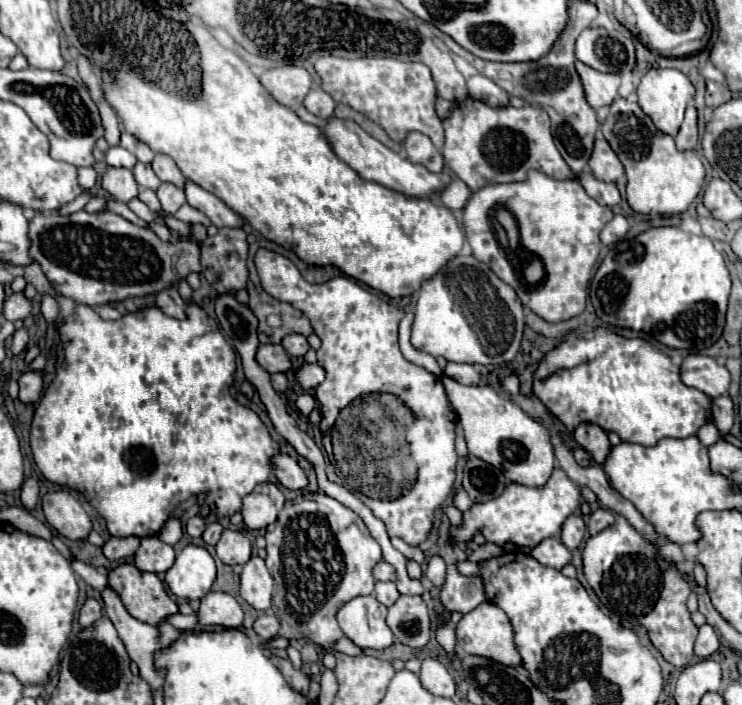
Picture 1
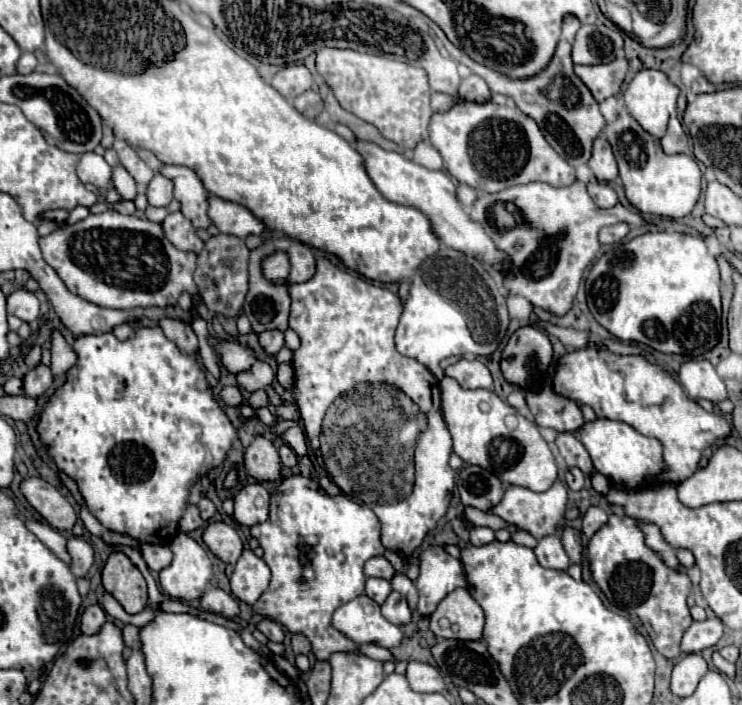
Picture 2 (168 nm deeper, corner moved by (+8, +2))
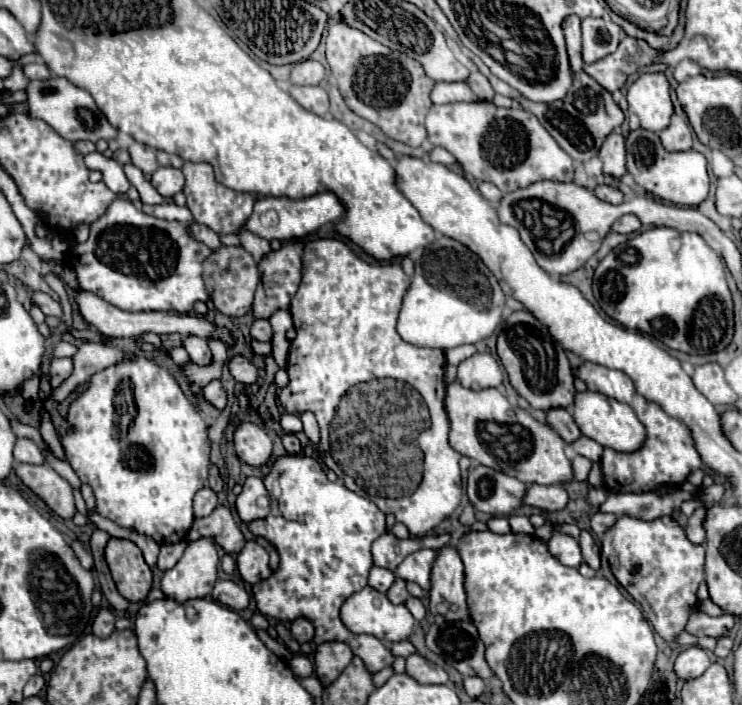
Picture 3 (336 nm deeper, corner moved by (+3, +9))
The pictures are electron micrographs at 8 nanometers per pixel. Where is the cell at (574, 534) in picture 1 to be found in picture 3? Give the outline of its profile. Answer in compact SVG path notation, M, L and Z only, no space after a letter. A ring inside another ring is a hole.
M582 530L578 542L580 542L580 550L582 550L582 558L584 558L584 562L586 562L590 568L598 570L598 568L600 568L600 550L598 550L596 542L592 540L590 532Z

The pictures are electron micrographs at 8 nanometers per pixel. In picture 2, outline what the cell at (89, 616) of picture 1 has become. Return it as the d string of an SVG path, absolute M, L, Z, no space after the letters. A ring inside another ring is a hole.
M89 605L85 611L83 611L83 617L81 617L81 631L85 635L93 635L93 633L99 633L101 631L101 625L107 621L107 613L101 609L101 605Z

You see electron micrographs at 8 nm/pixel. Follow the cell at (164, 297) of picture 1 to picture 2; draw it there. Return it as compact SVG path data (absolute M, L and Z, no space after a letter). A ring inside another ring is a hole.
M161 319L159 327L163 329L165 337L169 337L181 349L181 353L187 353L187 355L199 353L197 335L193 333L193 329L189 325L181 323L179 319Z

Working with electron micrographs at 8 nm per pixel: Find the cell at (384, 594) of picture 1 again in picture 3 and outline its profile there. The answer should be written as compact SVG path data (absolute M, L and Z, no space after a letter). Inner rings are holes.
M374 566L372 570L370 570L370 578L368 578L368 584L372 586L372 588L376 588L378 592L388 592L388 588L392 586L392 582L394 582L394 572L390 572L390 570L386 570L386 568L378 568L378 566Z

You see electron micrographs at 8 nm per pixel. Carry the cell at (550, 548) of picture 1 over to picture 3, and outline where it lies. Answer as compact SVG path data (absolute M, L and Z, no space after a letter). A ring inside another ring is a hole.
M556 532L548 542L546 542L550 554L562 562L564 566L574 566L578 568L582 564L582 554L580 554L580 546L578 542L572 538L572 536L566 536L566 534L560 534Z

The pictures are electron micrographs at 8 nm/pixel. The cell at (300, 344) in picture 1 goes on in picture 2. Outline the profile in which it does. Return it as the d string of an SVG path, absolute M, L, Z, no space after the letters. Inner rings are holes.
M265 331L265 333L259 333L259 345L269 353L269 355L275 355L283 345L283 333L281 331Z

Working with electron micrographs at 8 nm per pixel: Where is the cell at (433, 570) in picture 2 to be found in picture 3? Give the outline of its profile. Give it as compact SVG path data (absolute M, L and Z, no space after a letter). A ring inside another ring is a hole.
M430 548L412 552L394 570L394 574L400 576L400 578L404 578L404 580L420 584L424 590L430 590L430 572L432 572L432 564L434 564L436 556L438 556L438 550L430 550Z

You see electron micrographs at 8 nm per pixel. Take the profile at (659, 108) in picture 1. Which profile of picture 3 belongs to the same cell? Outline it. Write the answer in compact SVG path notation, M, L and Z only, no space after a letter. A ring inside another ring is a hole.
M646 72L628 88L628 106L646 130L662 132L674 112L670 84L662 72Z

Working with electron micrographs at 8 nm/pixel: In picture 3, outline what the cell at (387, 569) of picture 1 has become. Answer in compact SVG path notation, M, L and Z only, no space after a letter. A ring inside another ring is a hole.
M386 532L382 534L374 546L372 546L372 556L374 564L380 568L396 570L398 564L417 550L423 548L440 549L450 543L451 536L443 534L438 536L425 536L422 538L408 538L408 540L398 540L394 534Z

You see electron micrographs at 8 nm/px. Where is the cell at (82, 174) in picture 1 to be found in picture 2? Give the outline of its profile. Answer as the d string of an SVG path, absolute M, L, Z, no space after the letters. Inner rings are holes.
M85 153L81 155L79 159L79 165L77 165L77 177L83 181L83 183L91 183L95 185L97 189L111 189L113 187L113 169L111 165L97 153Z

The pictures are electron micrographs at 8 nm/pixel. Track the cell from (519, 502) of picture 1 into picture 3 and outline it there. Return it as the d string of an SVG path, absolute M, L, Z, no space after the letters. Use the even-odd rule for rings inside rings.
M530 484L526 488L526 494L522 498L522 504L540 508L540 510L562 510L568 504L568 492L562 484L550 484L550 486L540 486L540 484Z

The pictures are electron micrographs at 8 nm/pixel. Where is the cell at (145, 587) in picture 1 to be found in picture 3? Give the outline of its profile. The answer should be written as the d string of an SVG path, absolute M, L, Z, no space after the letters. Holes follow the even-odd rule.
M110 538L106 546L106 562L118 592L128 602L142 602L148 596L152 586L152 572L134 542Z

